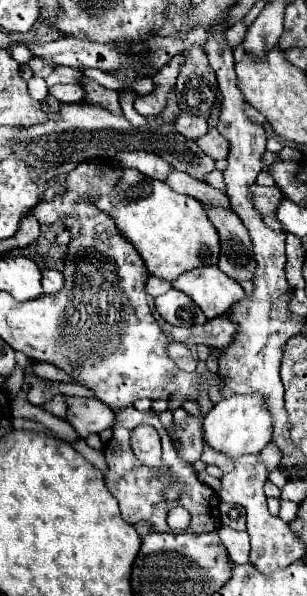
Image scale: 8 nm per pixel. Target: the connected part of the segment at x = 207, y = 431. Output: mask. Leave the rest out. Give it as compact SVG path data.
M258 392L232 394L220 400L204 418L204 438L212 448L224 452L226 456L258 454L272 440L272 426L274 418L264 396L258 396Z

